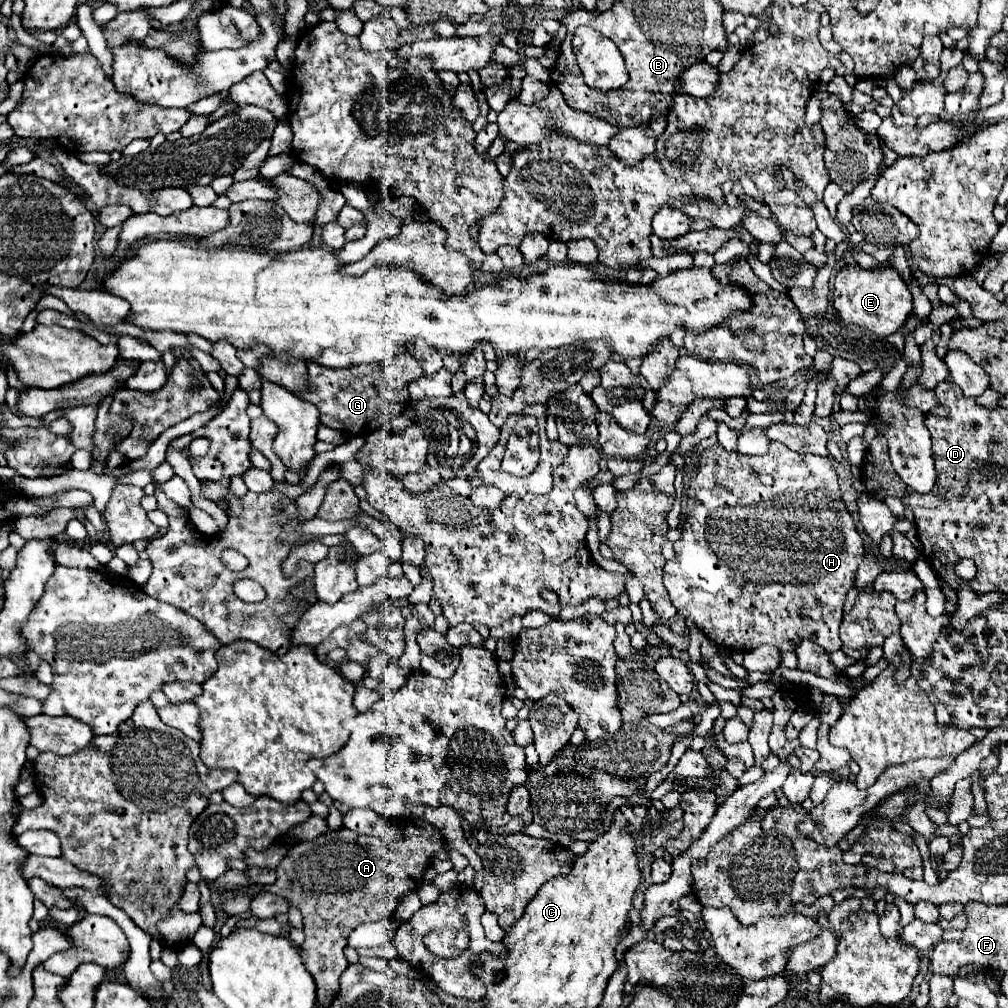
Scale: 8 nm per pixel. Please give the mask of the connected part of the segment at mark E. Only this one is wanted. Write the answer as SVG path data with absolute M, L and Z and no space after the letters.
M843 266L835 276L833 306L843 322L857 324L885 338L905 326L913 310L913 296L895 268L865 270L861 266Z

